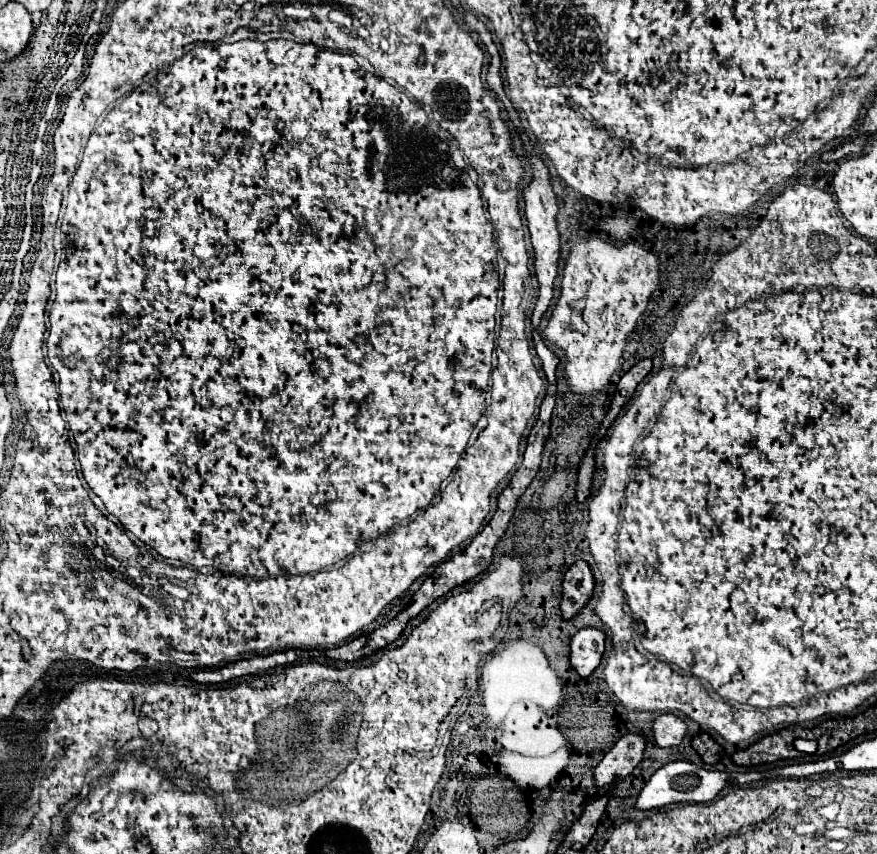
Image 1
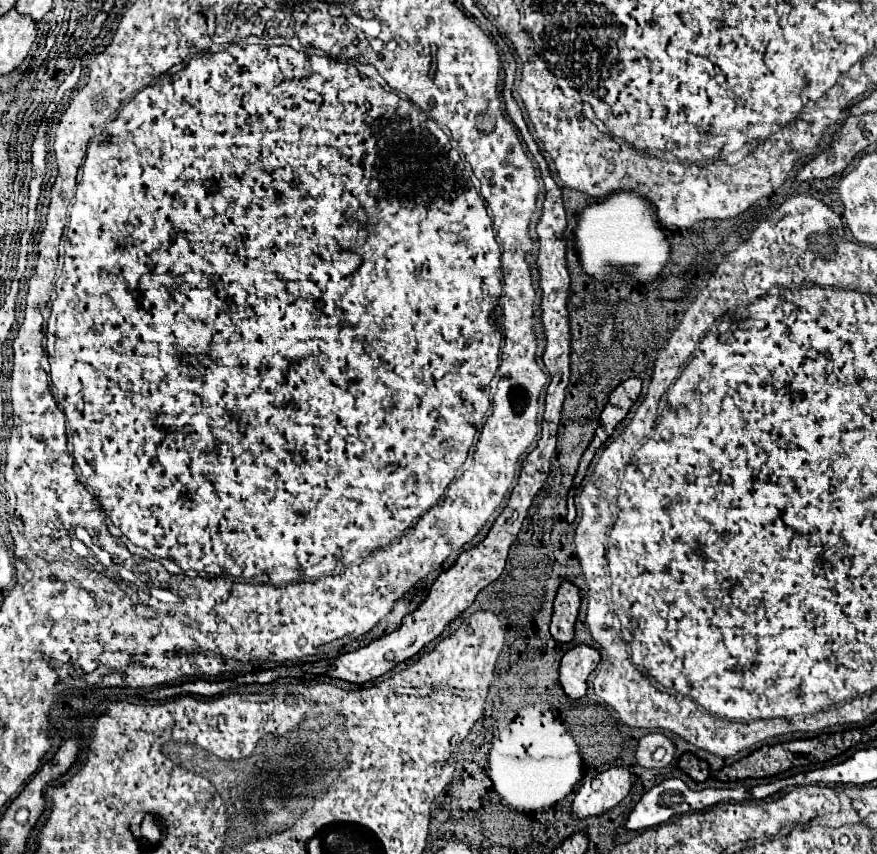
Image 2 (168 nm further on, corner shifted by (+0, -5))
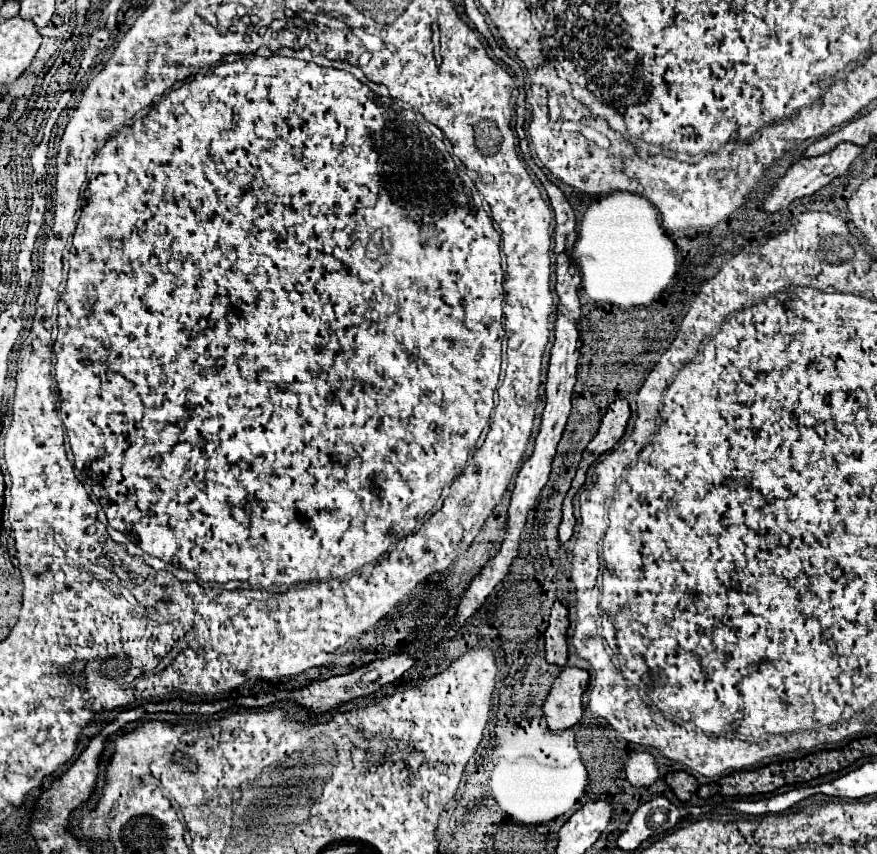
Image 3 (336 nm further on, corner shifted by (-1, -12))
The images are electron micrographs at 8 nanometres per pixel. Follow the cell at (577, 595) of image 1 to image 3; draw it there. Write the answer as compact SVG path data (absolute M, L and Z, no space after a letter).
M556 601L552 607L552 613L550 613L550 625L544 633L546 661L550 665L558 665L558 667L566 665L566 659L568 659L566 631L568 631L568 611L560 601Z

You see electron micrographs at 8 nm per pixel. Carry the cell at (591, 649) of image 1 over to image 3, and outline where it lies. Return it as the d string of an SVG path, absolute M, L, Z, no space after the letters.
M564 667L552 683L542 705L552 731L562 731L582 721L582 693L588 687L588 673L576 667Z

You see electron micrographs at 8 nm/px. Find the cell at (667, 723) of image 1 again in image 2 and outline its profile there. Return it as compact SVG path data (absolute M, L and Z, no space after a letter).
M651 732L639 740L637 746L637 764L645 768L663 768L673 760L675 744L661 732Z

